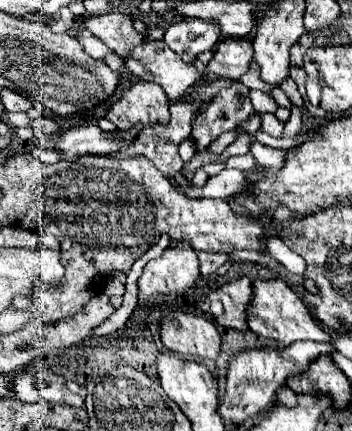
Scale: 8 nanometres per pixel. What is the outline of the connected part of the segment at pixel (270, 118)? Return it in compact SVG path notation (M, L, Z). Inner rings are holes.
M260 112L260 130L262 132L266 132L266 134L270 134L270 136L274 136L274 138L280 138L282 136L282 128L284 128L284 124L282 122L278 122L276 118L274 118L274 114L264 114L264 112Z

